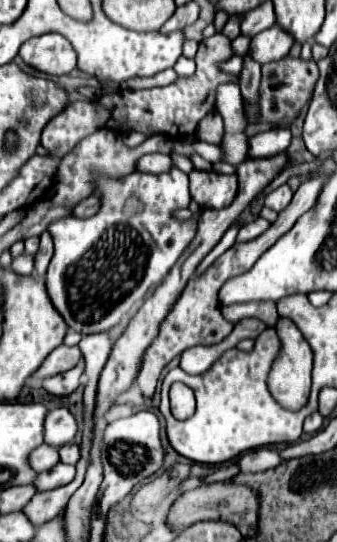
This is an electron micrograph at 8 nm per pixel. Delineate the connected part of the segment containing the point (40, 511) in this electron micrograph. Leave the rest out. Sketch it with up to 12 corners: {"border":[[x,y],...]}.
{"border":[[85,462],[71,484],[37,492],[25,506],[27,518],[41,526],[61,510],[83,482]]}

